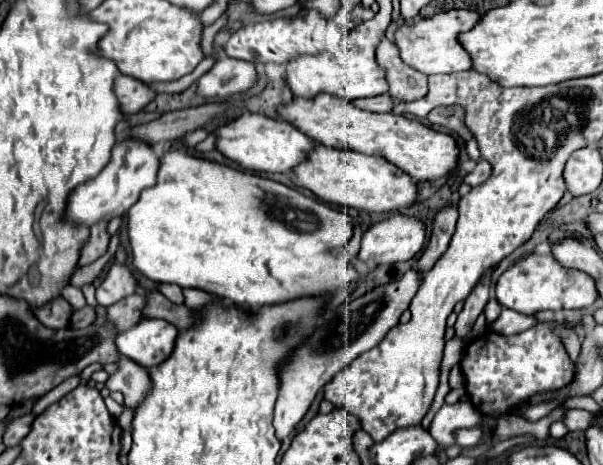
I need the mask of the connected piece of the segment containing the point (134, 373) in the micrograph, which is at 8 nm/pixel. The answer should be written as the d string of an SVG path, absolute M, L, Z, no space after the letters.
M122 358L118 362L118 372L114 376L108 378L108 388L110 390L118 390L124 394L124 406L132 408L136 404L140 404L140 398L144 398L144 394L148 392L150 386L150 378L148 378L148 370L142 368L140 364Z

